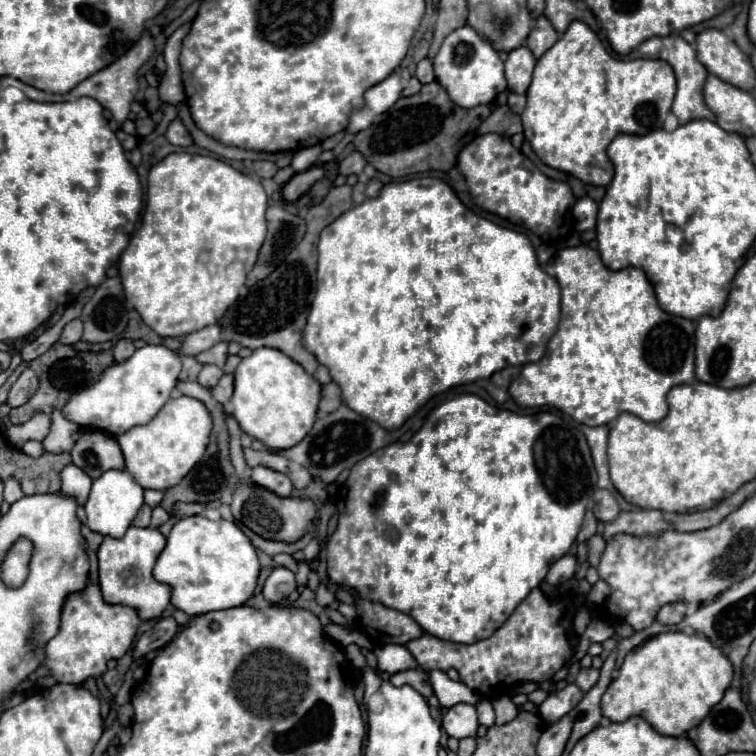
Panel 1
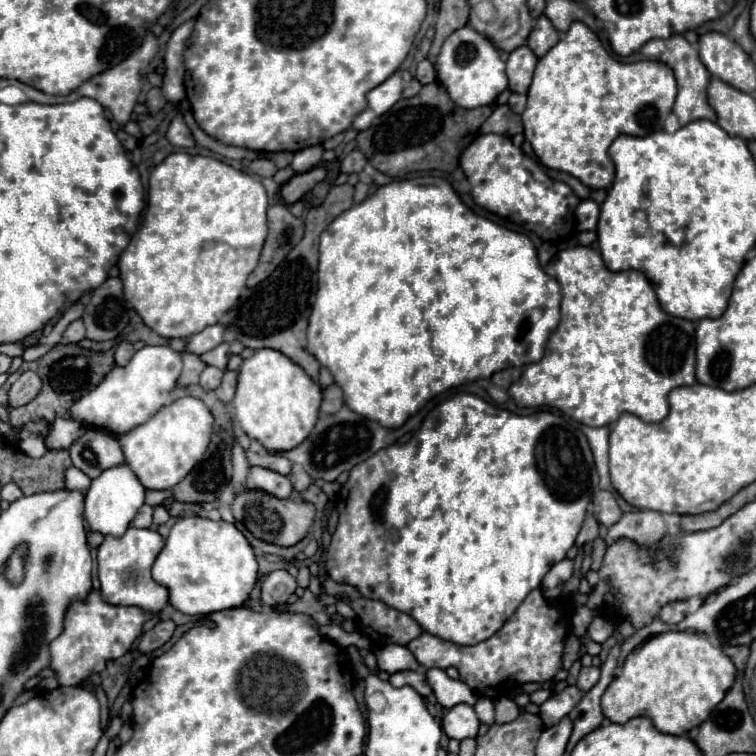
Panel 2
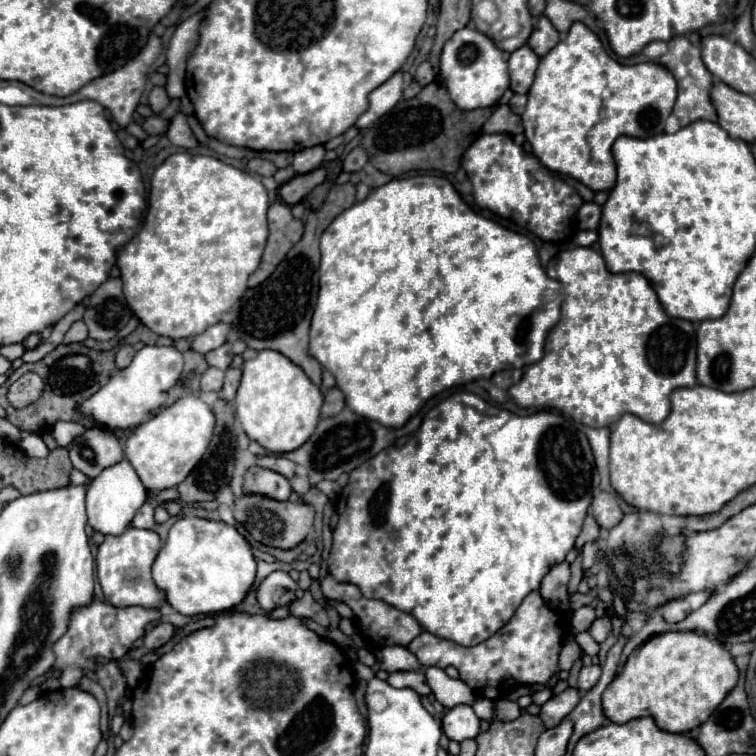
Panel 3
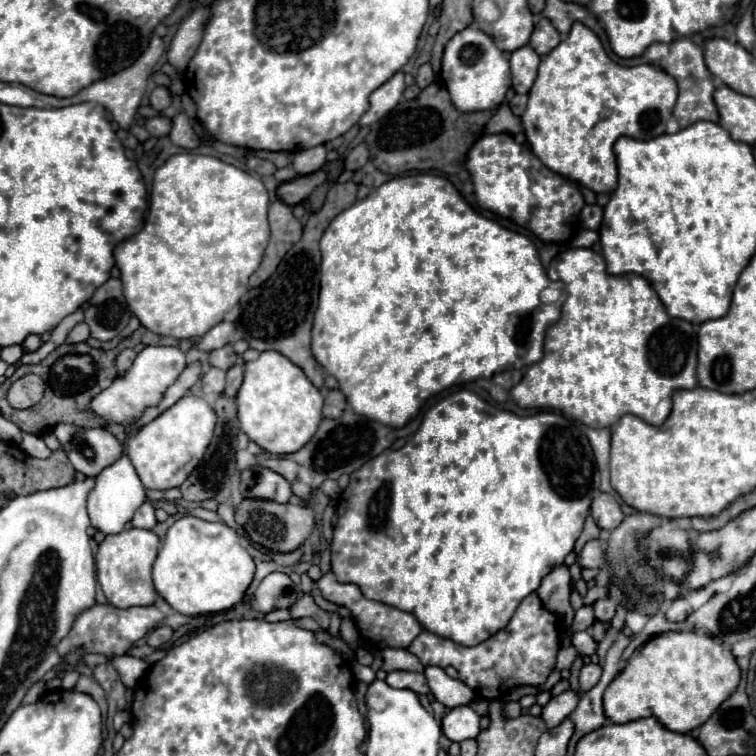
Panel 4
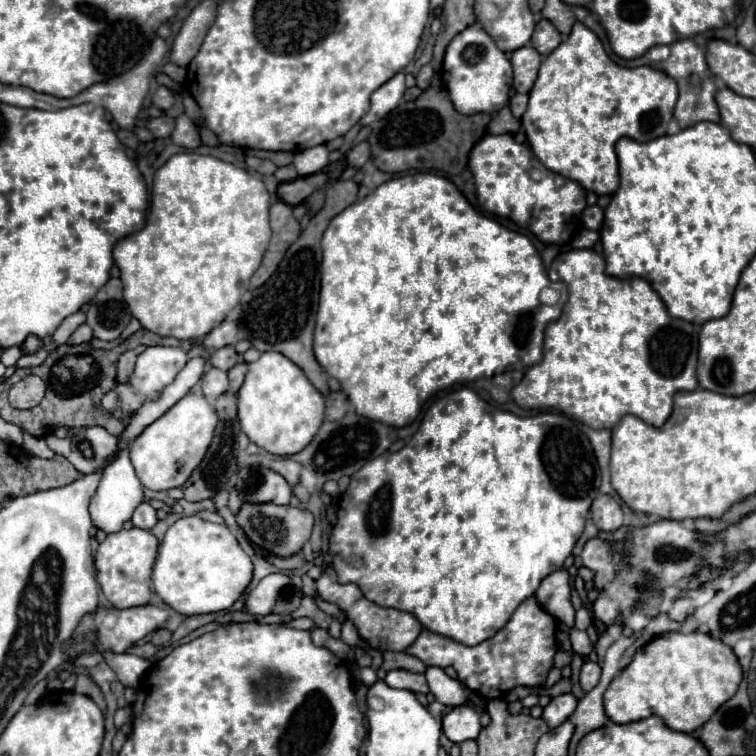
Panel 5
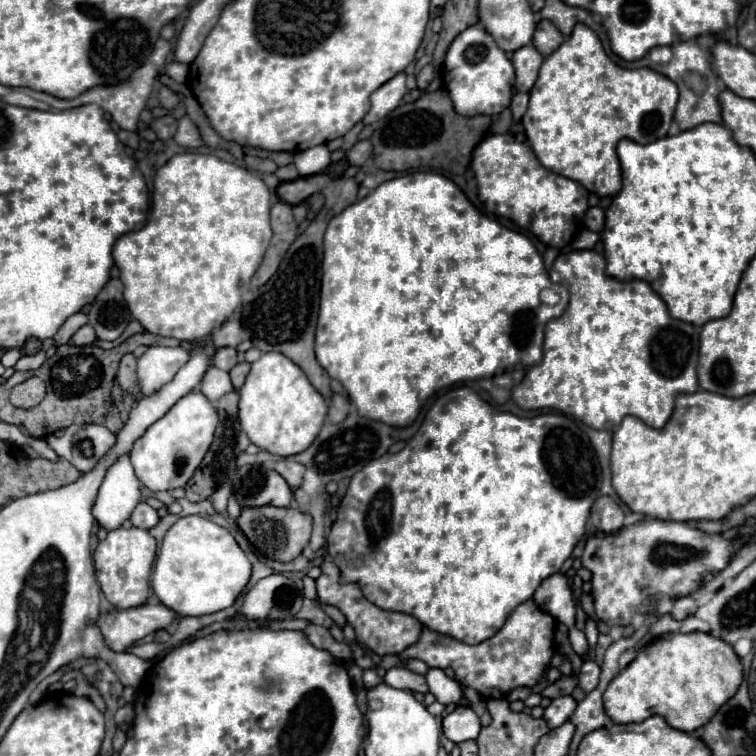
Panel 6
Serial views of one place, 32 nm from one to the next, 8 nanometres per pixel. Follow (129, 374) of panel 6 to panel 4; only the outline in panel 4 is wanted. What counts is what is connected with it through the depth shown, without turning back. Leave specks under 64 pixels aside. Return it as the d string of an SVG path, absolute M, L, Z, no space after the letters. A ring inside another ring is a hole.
M124 348L124 350L118 354L118 358L116 358L118 372L120 372L120 374L124 374L124 372L130 368L130 364L132 364L132 360L134 360L134 358L136 358L134 348Z

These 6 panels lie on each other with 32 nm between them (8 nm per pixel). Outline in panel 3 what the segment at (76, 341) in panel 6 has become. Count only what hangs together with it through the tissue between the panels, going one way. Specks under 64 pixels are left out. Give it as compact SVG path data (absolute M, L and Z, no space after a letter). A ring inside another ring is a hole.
M78 320L78 322L74 322L74 324L70 326L70 330L64 334L64 344L82 342L86 336L88 336L88 328L86 328L86 324L84 324L82 320Z

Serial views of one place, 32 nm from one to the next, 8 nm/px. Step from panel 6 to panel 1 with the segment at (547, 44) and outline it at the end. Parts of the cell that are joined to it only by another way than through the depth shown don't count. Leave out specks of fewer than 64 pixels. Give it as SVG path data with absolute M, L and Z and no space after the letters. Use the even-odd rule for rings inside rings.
M540 16L540 18L536 20L534 30L528 34L526 46L530 48L530 52L532 52L536 58L540 58L556 40L558 40L558 34L556 34L556 30L552 28L550 20L548 20L546 16Z

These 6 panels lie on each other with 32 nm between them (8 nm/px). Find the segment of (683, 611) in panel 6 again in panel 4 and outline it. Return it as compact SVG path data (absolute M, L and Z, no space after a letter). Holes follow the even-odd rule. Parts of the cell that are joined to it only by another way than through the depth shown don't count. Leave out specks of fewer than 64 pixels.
M676 598L672 600L670 608L664 612L664 616L670 620L670 622L682 622L686 620L686 616L692 612L692 606L684 600L684 598Z

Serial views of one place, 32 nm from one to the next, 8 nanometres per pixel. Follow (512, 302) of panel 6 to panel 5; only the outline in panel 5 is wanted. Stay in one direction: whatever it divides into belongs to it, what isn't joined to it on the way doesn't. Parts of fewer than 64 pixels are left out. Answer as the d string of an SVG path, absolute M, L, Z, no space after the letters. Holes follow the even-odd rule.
M408 174L400 178L392 178L370 192L364 200L354 202L344 212L332 218L324 236L322 236L322 282L320 282L320 296L318 314L316 314L316 328L314 328L314 356L324 366L324 370L336 378L342 386L342 392L348 396L350 404L360 416L368 416L370 420L402 428L410 424L422 404L436 394L458 382L472 382L478 378L492 378L504 370L512 368L528 368L542 360L542 342L544 342L544 328L546 324L560 318L564 300L568 300L568 292L564 292L564 284L552 284L548 274L542 266L542 260L534 244L518 232L512 232L500 226L496 220L485 216L462 196L462 192L444 176L436 174ZM552 286L562 292L560 300L554 306L540 304L540 290Z

